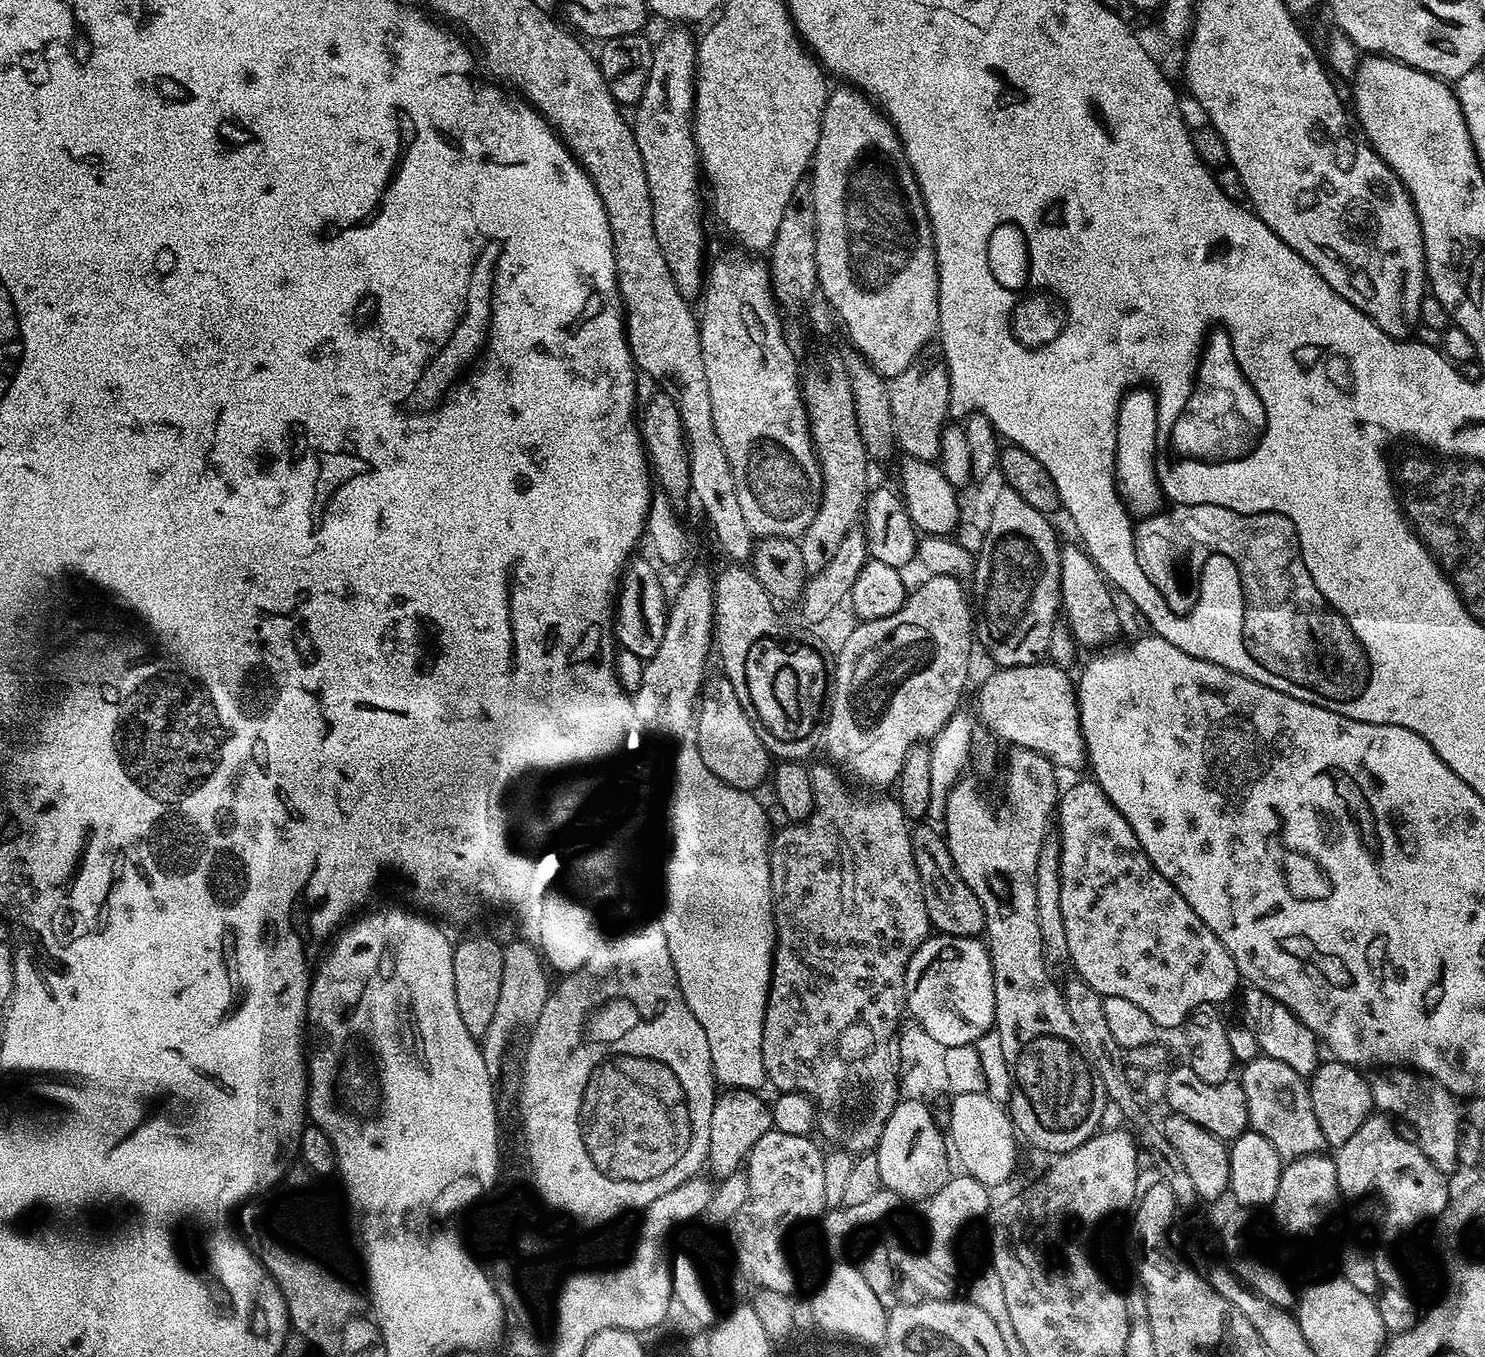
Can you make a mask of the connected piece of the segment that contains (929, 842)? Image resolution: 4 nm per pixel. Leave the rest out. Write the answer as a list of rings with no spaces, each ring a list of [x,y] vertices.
[[[920,822],[912,828],[912,849],[914,850],[914,866],[920,875],[926,898],[926,914],[929,925],[937,933],[945,936],[979,937],[984,932],[984,911],[982,902],[962,882],[958,870],[954,866],[954,858],[950,858],[948,842],[939,831],[928,822]]]

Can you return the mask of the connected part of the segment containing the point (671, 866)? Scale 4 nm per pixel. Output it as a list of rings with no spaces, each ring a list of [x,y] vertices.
[[[685,742],[676,749],[676,758],[672,761],[670,773],[670,791],[666,796],[666,832],[672,835],[672,845],[668,848],[668,857],[664,860],[664,912],[662,919],[666,938],[670,942],[670,958],[674,962],[674,970],[678,978],[678,986],[682,990],[682,998],[686,998],[686,1006],[702,1022],[702,1030],[706,1030],[706,1042],[710,1042],[710,1058],[712,1072],[717,1081],[725,1089],[760,1090],[766,1084],[766,1073],[762,1062],[762,1030],[764,1015],[768,1005],[768,987],[772,981],[772,953],[776,947],[776,918],[774,915],[774,897],[772,894],[772,875],[770,874],[770,825],[765,805],[756,801],[751,792],[743,792],[710,774],[706,770],[706,762],[702,762],[702,754],[695,742]]]

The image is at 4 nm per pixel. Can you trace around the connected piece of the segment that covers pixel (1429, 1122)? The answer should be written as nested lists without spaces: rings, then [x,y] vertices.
[[[1389,1068],[1384,1076],[1372,1076],[1372,1103],[1389,1117],[1401,1116],[1416,1131],[1415,1143],[1439,1172],[1451,1174],[1458,1168],[1458,1130],[1462,1123],[1457,1097],[1431,1076],[1407,1068]]]

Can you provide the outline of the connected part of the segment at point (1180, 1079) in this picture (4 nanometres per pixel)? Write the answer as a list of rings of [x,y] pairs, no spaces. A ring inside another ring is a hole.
[[[1181,1066],[1181,1068],[1171,1069],[1168,1072],[1163,1103],[1169,1104],[1168,1108],[1173,1113],[1197,1123],[1203,1130],[1225,1142],[1237,1140],[1250,1128],[1246,1094],[1242,1090],[1239,1079],[1236,1078],[1229,1078],[1226,1082],[1215,1084],[1202,1082],[1202,1078],[1198,1078],[1198,1074],[1194,1074],[1194,1070],[1190,1067]]]

